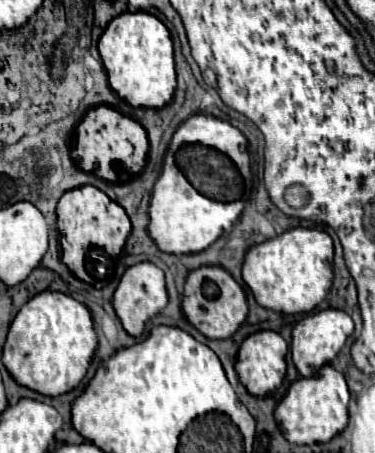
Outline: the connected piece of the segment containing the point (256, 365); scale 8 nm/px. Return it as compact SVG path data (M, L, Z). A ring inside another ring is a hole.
M268 330L254 332L242 342L236 372L252 396L266 396L282 384L286 374L286 350L284 338Z

